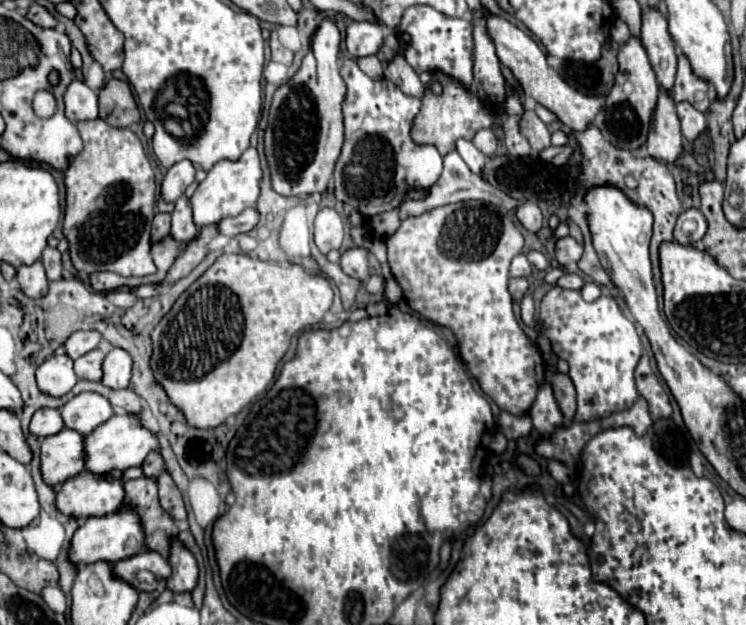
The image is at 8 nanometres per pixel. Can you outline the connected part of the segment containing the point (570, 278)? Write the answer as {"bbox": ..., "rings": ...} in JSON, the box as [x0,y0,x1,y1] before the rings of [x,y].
{"bbox":[558,274,584,290],"rings":[[[564,274],[558,280],[558,286],[560,288],[568,288],[568,290],[580,290],[584,286],[584,280],[578,274]]]}

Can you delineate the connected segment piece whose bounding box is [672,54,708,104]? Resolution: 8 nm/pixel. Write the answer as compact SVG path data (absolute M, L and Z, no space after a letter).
M684 54L678 56L678 74L676 74L676 84L674 84L674 92L672 98L674 102L690 102L690 104L698 104L706 98L708 92L708 84L700 78L694 76L690 62Z

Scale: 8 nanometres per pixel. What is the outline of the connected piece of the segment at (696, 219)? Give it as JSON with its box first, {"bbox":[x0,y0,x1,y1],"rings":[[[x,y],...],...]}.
{"bbox":[674,208,708,244],"rings":[[[688,208],[678,216],[676,228],[674,228],[674,240],[680,244],[694,244],[698,242],[708,230],[708,222],[704,214],[698,208]]]}

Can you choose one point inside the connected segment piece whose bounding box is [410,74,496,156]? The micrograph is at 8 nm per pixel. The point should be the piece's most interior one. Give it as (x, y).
(456, 113)

